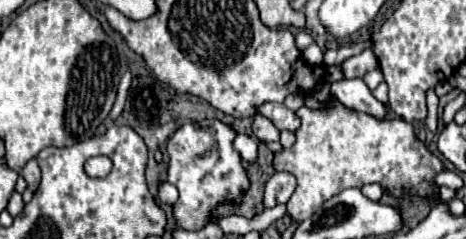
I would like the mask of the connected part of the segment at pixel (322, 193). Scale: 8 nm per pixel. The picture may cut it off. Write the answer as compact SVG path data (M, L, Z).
M326 81L316 83L310 97L320 101L322 107L300 107L296 115L302 119L302 125L296 131L296 143L274 155L274 169L288 171L298 179L298 187L286 203L294 221L306 221L324 201L342 189L361 188L364 183L380 183L394 195L414 193L420 197L438 197L432 179L444 167L414 135L408 121L380 121L372 115L348 109L332 99L330 83Z

